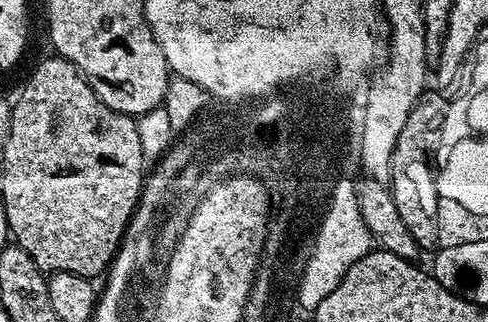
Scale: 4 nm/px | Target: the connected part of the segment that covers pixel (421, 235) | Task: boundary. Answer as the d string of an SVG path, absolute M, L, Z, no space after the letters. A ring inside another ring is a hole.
M425 91L418 99L418 103L414 103L414 107L410 111L410 115L406 119L405 125L402 127L402 135L398 135L398 143L394 143L394 155L392 156L392 172L390 174L390 188L392 198L394 199L394 207L398 207L398 215L402 215L402 223L406 223L406 227L410 227L410 235L414 235L414 239L420 244L421 250L435 250L440 243L438 229L438 207L440 196L436 190L436 175L433 166L427 165L430 161L430 154L440 143L440 132L445 129L444 120L448 114L449 98L444 98L443 92Z

